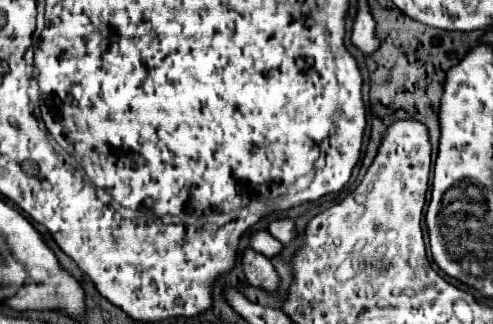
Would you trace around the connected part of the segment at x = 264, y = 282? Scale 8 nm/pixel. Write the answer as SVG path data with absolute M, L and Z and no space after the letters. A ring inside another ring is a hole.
M245 250L243 254L243 270L247 276L247 282L255 288L263 288L267 292L277 292L281 286L279 274L275 270L275 266L271 264L271 260L255 250Z

